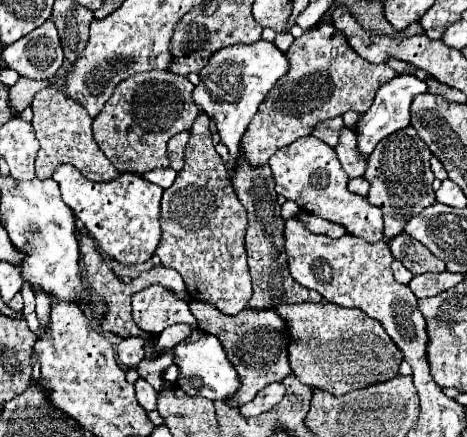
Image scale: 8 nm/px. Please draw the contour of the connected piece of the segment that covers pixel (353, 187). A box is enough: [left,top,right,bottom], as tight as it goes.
[348,177,370,195]

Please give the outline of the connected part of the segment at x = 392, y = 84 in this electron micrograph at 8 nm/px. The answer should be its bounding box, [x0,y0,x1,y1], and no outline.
[356,75,428,155]

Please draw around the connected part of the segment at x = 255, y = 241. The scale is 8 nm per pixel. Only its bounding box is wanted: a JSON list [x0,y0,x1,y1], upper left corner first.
[232,159,322,311]

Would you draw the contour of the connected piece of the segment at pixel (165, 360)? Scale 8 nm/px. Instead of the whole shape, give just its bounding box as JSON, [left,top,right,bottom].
[138,347,176,389]

